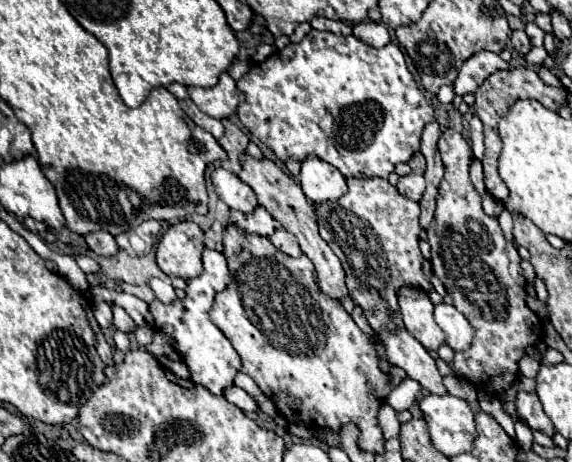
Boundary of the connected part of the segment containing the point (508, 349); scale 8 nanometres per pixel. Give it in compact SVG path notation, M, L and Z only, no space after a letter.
M446 129L440 135L438 151L444 161L444 179L440 183L440 191L436 197L436 215L434 215L434 221L436 221L434 231L436 231L438 239L428 241L432 247L430 263L432 263L432 271L436 273L436 277L444 283L446 291L452 295L454 307L470 321L470 325L476 329L476 335L474 335L470 349L454 353L454 359L450 363L438 359L436 365L438 365L438 371L442 377L446 377L446 375L460 377L460 379L466 379L468 383L472 383L476 389L484 391L486 395L500 395L500 393L508 391L518 381L520 359L528 353L528 349L532 345L536 345L542 339L542 321L526 305L526 289L524 289L526 279L524 279L524 271L520 267L520 255L516 251L516 245L512 241L504 239L498 219L484 213L482 197L478 195L478 191L474 189L474 185L470 181L468 167L472 161L472 151L470 151L468 143L462 139L460 133Z

